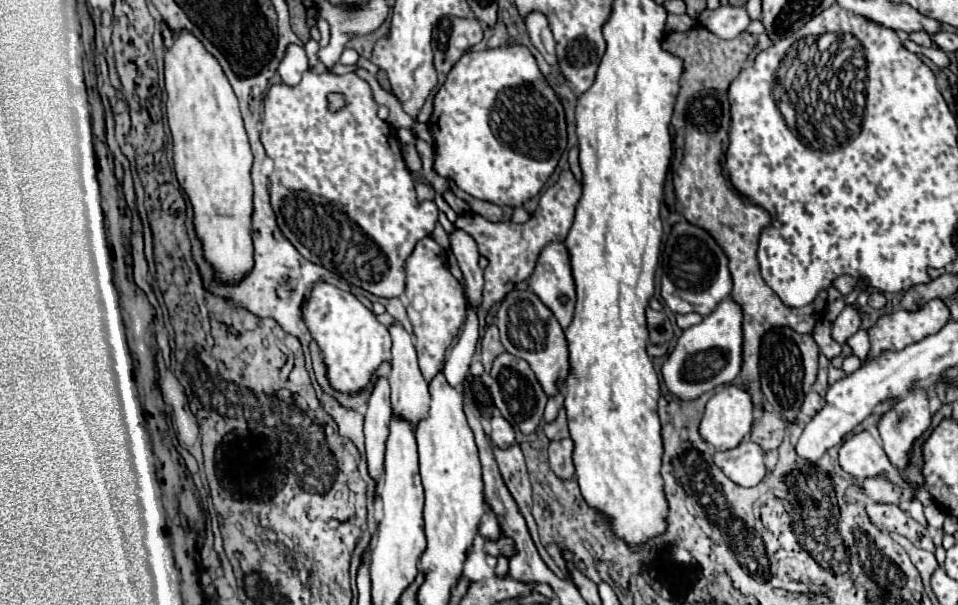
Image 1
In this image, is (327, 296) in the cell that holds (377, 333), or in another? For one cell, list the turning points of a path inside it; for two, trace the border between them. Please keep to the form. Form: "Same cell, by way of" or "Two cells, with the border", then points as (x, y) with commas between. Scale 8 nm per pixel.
Same cell, by way of (370, 329)

